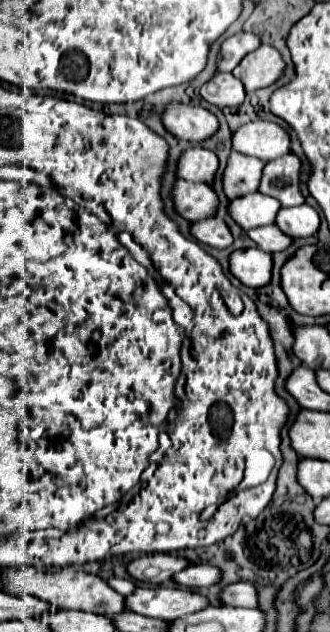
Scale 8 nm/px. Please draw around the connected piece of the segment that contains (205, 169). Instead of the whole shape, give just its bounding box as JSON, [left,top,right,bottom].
[176,147,218,183]

